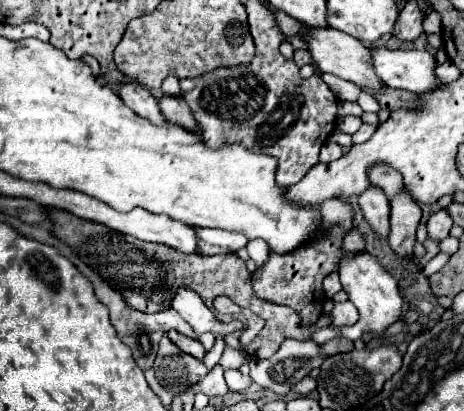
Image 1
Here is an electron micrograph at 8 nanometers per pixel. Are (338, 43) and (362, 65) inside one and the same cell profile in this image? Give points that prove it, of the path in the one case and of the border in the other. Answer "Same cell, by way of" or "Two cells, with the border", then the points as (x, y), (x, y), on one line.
Same cell, by way of (354, 61)

